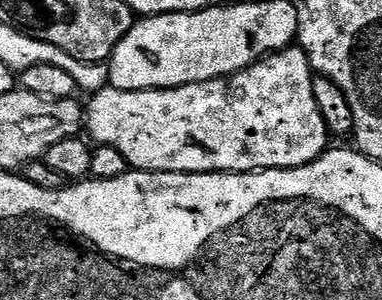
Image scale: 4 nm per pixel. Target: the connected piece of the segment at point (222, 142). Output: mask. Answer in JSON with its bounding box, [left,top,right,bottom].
[86,44,330,174]

